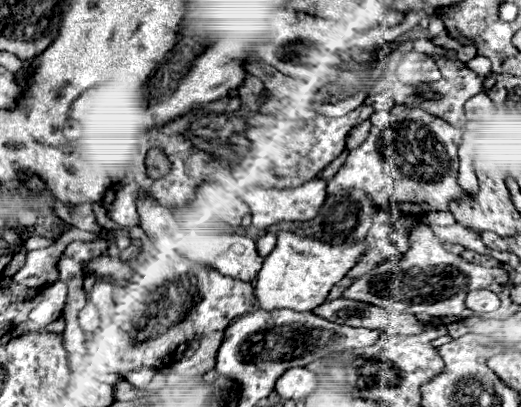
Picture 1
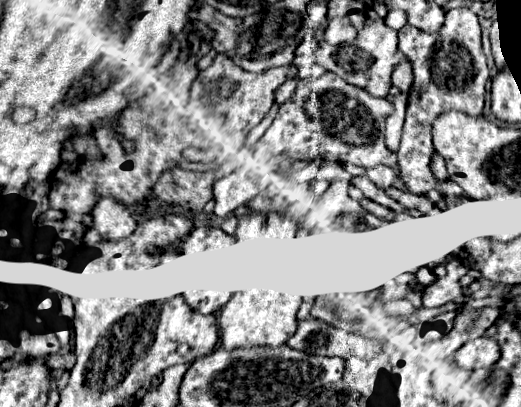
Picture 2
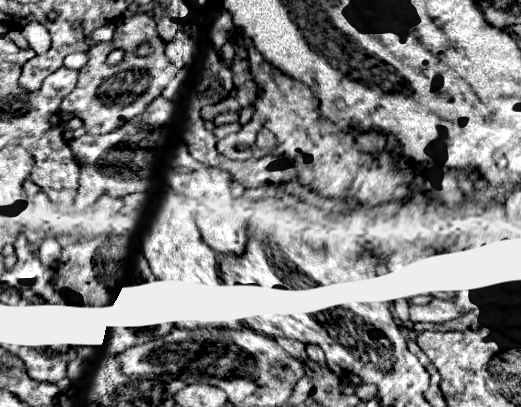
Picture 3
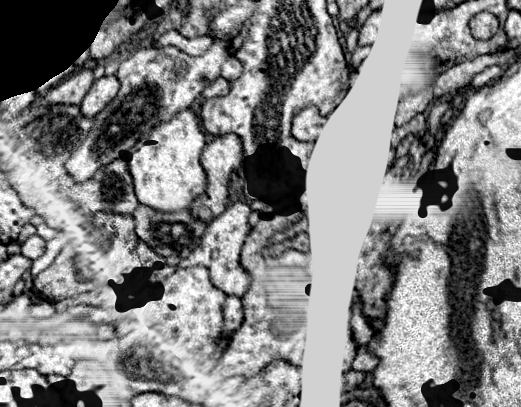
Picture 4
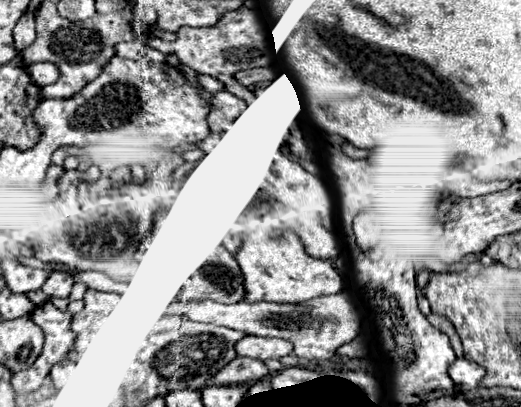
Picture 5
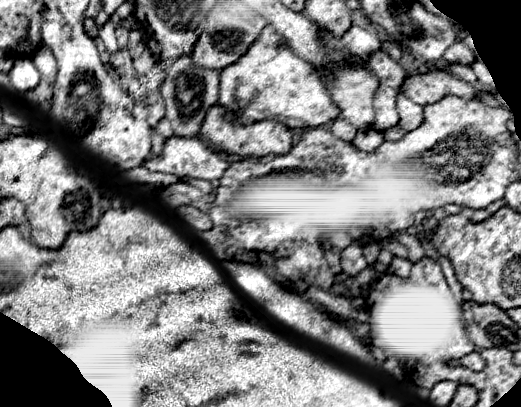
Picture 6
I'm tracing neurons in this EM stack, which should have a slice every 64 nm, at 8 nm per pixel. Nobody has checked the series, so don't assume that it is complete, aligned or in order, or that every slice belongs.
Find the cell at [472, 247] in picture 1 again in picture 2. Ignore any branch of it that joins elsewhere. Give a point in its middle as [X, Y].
[377, 195]

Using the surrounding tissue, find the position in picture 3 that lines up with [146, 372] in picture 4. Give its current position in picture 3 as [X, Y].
[122, 152]

